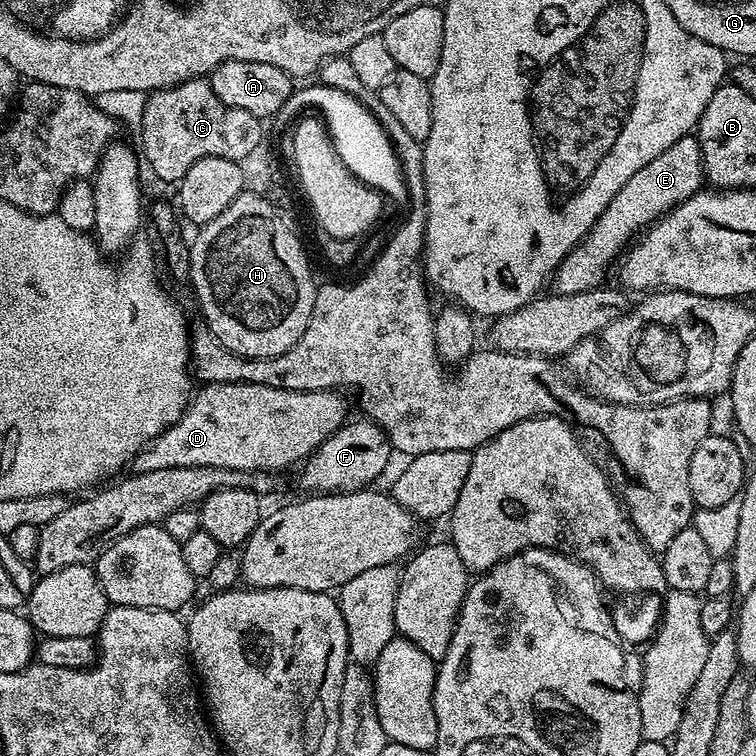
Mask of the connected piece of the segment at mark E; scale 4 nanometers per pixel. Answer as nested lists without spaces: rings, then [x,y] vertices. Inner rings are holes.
[[[692,134],[678,138],[678,142],[670,146],[670,150],[662,150],[658,158],[646,162],[646,166],[642,166],[642,170],[638,170],[638,174],[634,174],[634,178],[630,178],[630,182],[626,182],[626,186],[622,186],[618,194],[614,194],[610,206],[602,210],[592,229],[556,267],[555,291],[559,294],[578,294],[601,287],[605,283],[604,275],[607,274],[608,267],[612,263],[612,267],[617,263],[621,253],[647,229],[649,224],[655,224],[672,208],[676,208],[682,202],[686,202],[686,198],[701,191],[703,177],[704,163],[700,141]]]

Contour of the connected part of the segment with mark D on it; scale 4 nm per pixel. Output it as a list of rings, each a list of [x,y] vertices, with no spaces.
[[[226,382],[225,384],[204,384],[195,389],[194,395],[188,401],[188,408],[178,418],[178,422],[174,422],[166,429],[161,436],[156,436],[150,443],[144,445],[137,452],[135,458],[130,461],[132,472],[149,472],[150,470],[166,470],[167,468],[185,468],[186,466],[210,466],[211,468],[225,468],[226,470],[238,470],[239,472],[271,472],[277,473],[278,468],[286,468],[290,464],[303,461],[312,455],[312,452],[322,442],[326,442],[326,438],[330,438],[330,434],[334,434],[349,419],[348,404],[343,400],[341,393],[336,390],[325,390],[323,392],[299,392],[298,390],[290,390],[289,388],[275,388],[274,386],[266,386],[265,384],[245,384],[243,382],[235,384],[234,382]]]

